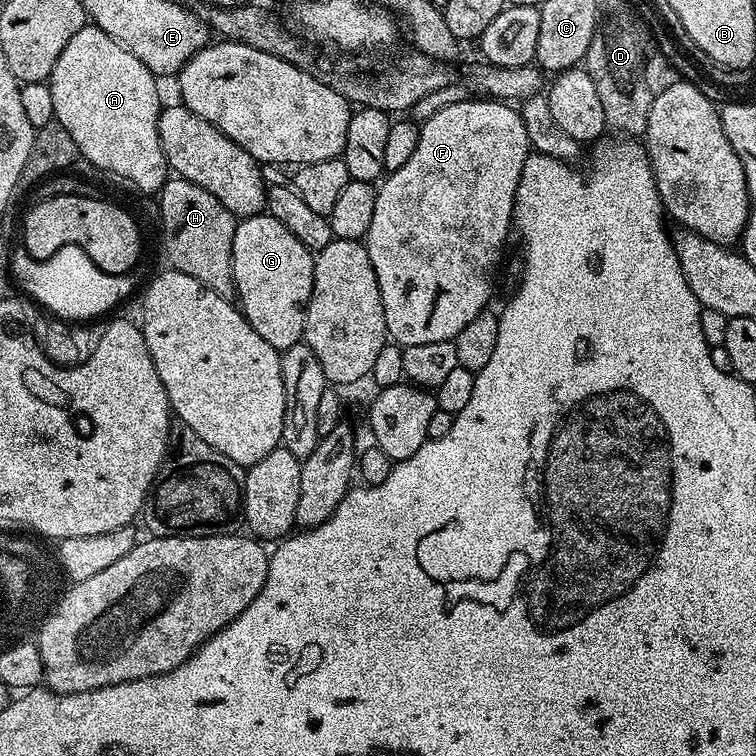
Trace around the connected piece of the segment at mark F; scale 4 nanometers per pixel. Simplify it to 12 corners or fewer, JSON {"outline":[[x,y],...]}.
{"outline":[[511,103],[444,104],[376,190],[388,335],[489,307],[530,155]]}

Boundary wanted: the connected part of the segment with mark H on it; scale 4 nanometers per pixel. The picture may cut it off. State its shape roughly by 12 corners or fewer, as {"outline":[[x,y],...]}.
{"outline":[[169,178],[158,193],[175,271],[236,295],[238,220],[210,190]]}

